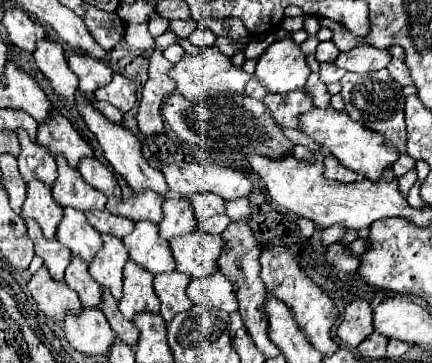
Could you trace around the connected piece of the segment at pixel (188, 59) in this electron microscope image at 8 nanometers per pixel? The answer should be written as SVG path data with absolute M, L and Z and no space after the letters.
M209 46L209 48L201 48L201 52L197 56L183 56L181 62L177 62L173 66L173 70L169 72L169 78L175 80L177 92L183 98L189 98L189 100L195 102L201 96L205 96L207 92L245 94L245 86L247 86L251 74L247 74L239 66L233 66L231 60L229 60L229 56L225 56L217 46Z

